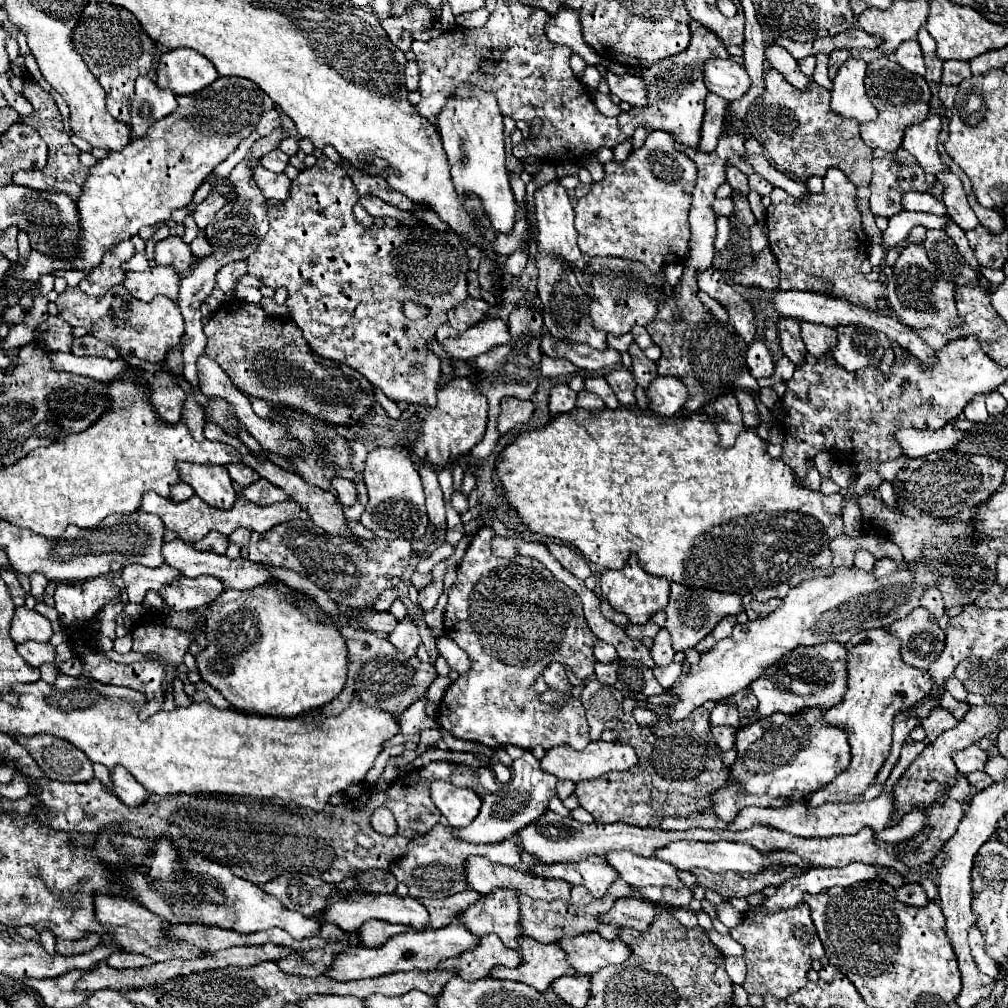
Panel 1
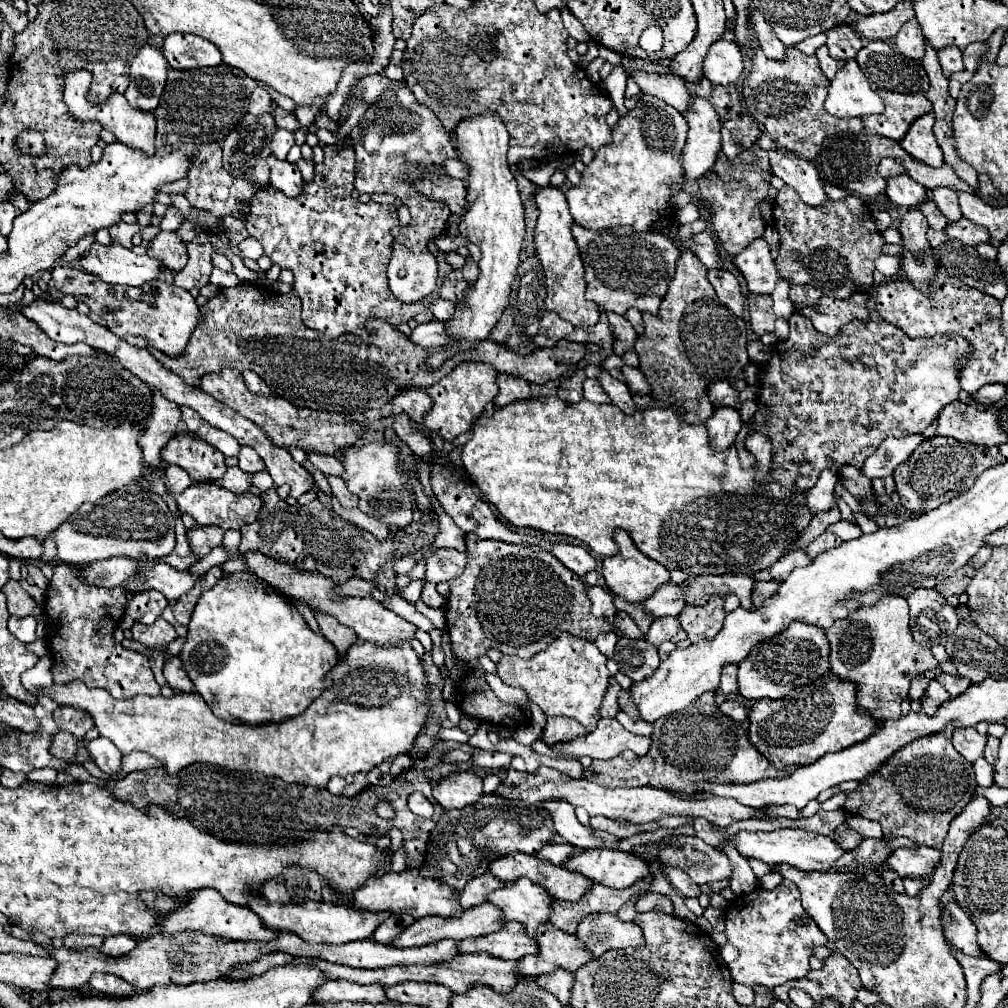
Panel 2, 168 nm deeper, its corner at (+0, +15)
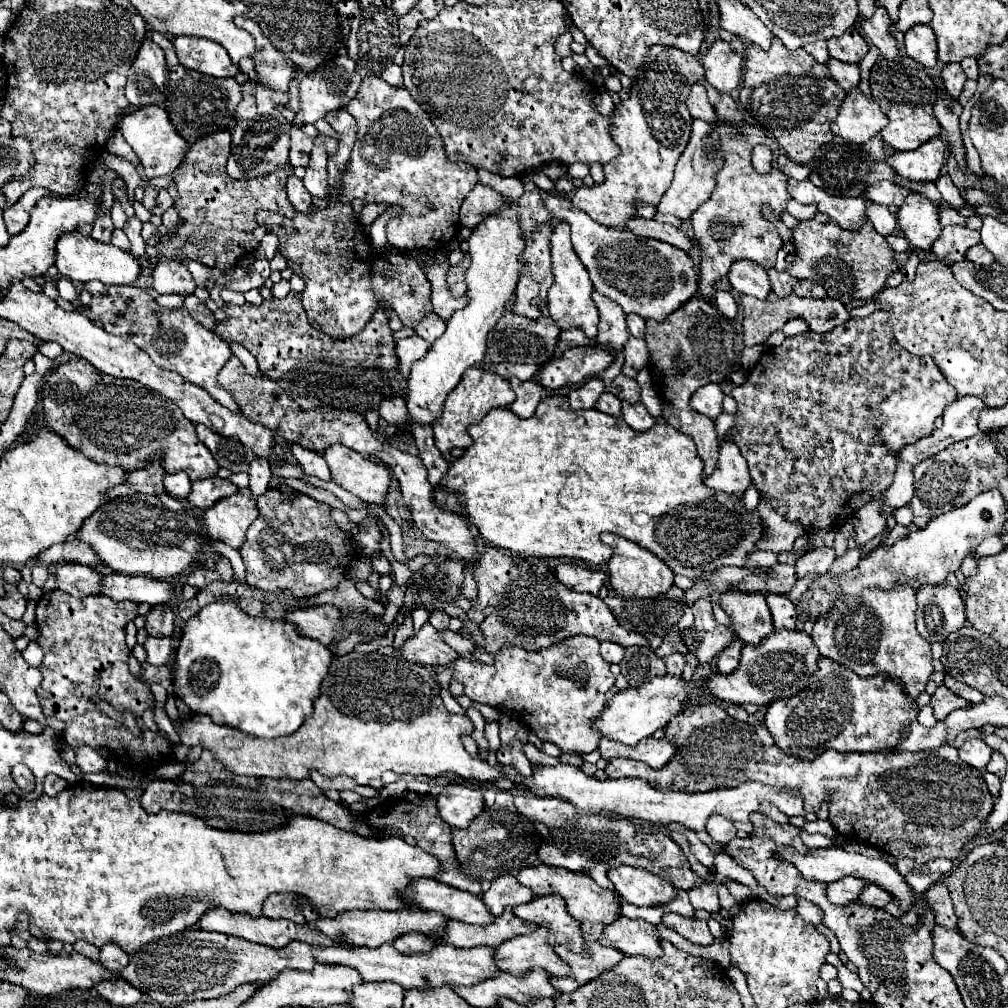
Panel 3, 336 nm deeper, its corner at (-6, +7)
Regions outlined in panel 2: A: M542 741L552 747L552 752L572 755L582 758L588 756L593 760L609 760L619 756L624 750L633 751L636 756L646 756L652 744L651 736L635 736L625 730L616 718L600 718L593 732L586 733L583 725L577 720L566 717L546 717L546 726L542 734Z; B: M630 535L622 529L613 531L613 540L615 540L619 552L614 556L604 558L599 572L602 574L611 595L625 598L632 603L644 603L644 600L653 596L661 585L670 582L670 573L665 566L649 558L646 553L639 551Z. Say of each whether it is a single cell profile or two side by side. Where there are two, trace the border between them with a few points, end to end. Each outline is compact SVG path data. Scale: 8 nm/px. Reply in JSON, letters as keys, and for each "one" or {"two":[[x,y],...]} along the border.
{"A":{"two":[[585,732],[574,739],[558,741],[552,747]]},"B":"one"}

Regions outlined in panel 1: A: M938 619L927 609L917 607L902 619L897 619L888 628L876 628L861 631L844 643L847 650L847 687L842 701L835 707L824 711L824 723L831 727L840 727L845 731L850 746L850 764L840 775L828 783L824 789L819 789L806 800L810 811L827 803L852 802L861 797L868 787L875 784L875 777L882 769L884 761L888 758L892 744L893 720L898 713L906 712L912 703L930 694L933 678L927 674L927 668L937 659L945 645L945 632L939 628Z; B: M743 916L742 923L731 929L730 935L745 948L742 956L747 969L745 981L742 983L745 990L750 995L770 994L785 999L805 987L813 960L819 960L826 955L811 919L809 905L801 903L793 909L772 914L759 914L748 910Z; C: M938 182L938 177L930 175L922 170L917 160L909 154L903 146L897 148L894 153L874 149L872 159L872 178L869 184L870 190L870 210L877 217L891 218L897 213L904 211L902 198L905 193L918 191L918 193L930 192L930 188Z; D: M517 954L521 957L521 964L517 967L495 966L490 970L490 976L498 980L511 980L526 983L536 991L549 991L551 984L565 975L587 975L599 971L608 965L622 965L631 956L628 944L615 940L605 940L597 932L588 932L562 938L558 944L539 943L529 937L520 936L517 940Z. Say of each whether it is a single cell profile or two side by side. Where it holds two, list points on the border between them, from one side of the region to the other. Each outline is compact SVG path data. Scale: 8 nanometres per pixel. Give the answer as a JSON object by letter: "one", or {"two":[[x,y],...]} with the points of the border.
{"A":{"two":[[886,629],[899,642],[901,658],[910,666],[925,670]]},"B":"one","C":"one","D":{"two":[[558,943],[558,946],[565,954],[568,964],[576,973]]}}

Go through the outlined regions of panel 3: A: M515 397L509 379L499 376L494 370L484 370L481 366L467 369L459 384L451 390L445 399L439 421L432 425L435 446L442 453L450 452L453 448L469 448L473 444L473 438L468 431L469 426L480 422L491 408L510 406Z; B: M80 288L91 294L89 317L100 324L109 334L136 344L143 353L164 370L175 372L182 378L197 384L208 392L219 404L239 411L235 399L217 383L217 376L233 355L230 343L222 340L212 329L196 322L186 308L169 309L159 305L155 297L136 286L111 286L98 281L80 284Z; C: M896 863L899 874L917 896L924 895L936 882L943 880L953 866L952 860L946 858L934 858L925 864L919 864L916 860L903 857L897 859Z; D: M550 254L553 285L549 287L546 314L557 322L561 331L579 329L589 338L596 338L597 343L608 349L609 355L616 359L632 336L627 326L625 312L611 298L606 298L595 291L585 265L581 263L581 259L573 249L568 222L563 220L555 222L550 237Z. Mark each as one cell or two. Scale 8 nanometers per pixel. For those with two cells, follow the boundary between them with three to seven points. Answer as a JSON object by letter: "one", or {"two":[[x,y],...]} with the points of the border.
{"A":"one","B":"one","C":"one","D":{"two":[[594,290],[592,299],[599,316],[596,337]]}}

